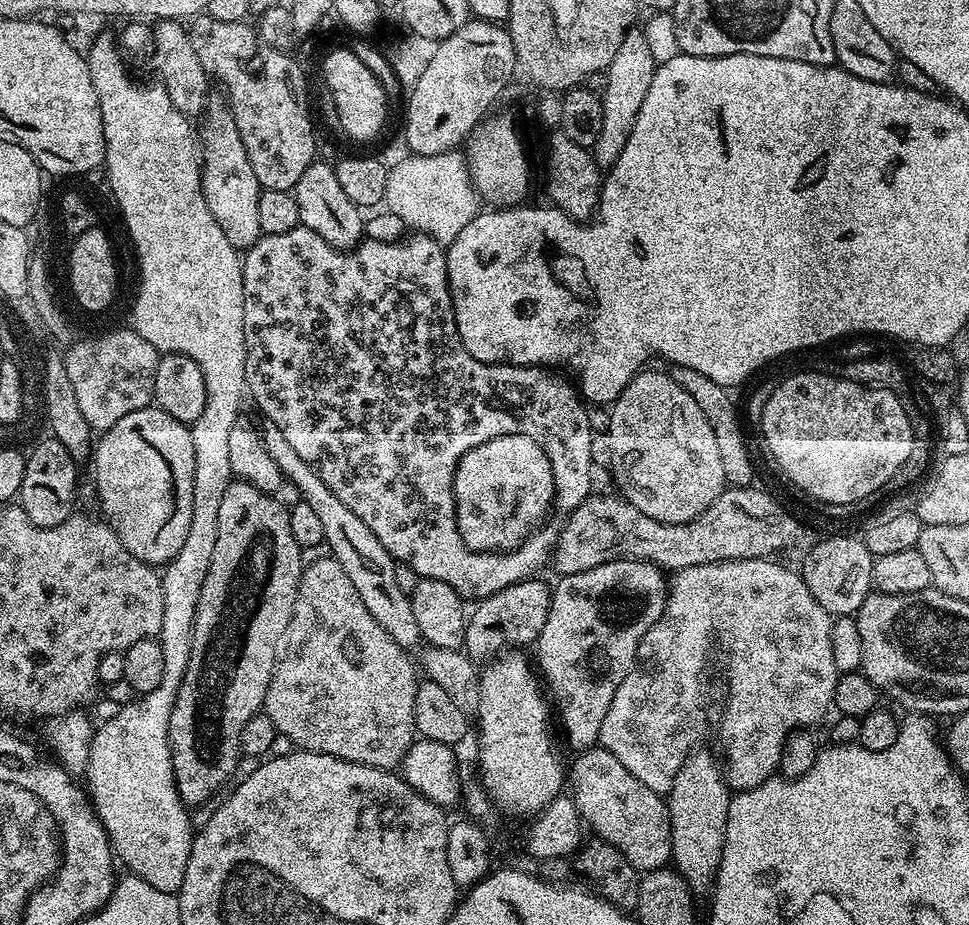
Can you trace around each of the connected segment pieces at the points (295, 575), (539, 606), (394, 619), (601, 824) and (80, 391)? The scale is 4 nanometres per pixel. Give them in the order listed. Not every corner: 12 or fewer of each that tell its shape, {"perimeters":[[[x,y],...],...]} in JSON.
{"perimeters":[[[222,494],[170,714],[188,806],[242,761],[296,605],[288,508]],[[529,578],[485,596],[464,648],[487,662],[533,643],[552,588]],[[309,505],[358,598],[400,648],[422,637],[397,561],[354,510]],[[610,750],[570,764],[581,821],[643,874],[672,859],[668,805]],[[131,327],[62,357],[97,433],[153,403],[161,353]]]}

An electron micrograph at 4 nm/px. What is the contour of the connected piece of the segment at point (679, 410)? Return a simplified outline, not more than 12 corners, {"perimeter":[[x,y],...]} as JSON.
{"perimeter":[[637,372],[610,406],[619,495],[685,524],[724,491],[698,402]]}

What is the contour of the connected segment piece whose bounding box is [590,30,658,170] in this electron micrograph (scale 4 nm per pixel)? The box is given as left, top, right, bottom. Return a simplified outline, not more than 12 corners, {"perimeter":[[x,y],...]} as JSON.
{"perimeter":[[629,30],[606,70],[590,147],[618,162],[656,73],[643,31]]}

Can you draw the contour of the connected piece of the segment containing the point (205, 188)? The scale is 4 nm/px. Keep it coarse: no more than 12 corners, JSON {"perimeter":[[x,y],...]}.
{"perimeter":[[223,103],[207,105],[200,191],[222,234],[247,250],[262,191]]}

